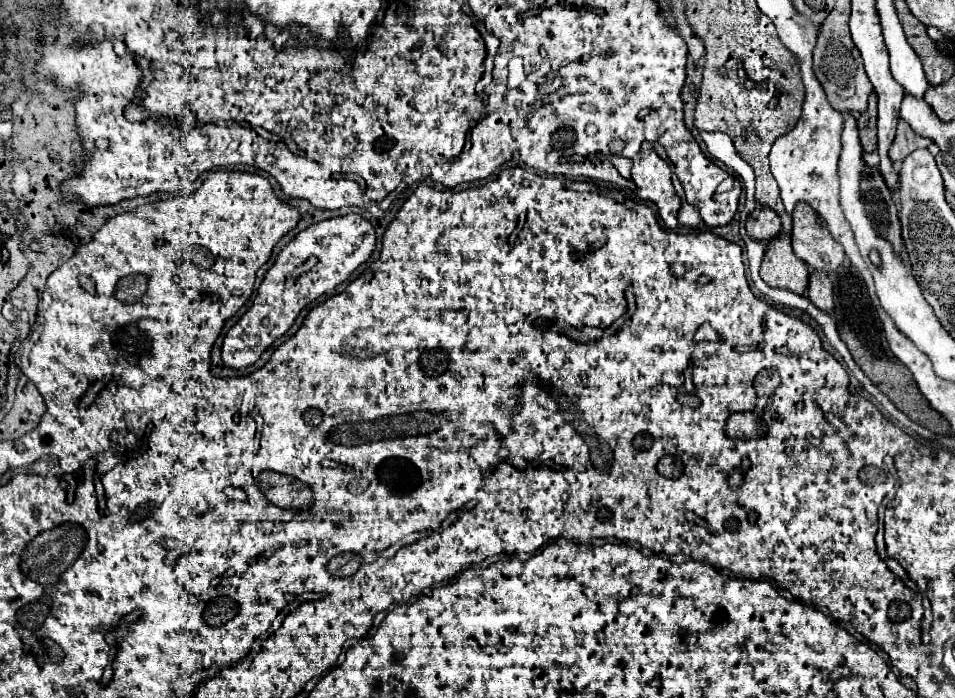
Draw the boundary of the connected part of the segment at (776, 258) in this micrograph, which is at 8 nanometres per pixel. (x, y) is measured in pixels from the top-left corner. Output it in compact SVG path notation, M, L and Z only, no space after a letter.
M780 233L770 239L762 259L760 275L766 285L788 289L794 293L804 293L808 285L808 265L798 259L790 247L790 235Z

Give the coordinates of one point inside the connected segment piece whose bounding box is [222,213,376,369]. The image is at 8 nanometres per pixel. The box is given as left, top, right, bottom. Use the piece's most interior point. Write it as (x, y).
(341, 244)

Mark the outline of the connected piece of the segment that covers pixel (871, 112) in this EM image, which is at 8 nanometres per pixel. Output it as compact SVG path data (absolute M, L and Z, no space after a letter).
M872 93L868 99L868 109L858 119L858 131L860 131L860 143L864 147L864 153L872 153L876 149L876 111L878 97Z

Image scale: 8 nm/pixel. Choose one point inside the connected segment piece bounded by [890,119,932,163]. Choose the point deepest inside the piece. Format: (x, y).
(906, 141)

